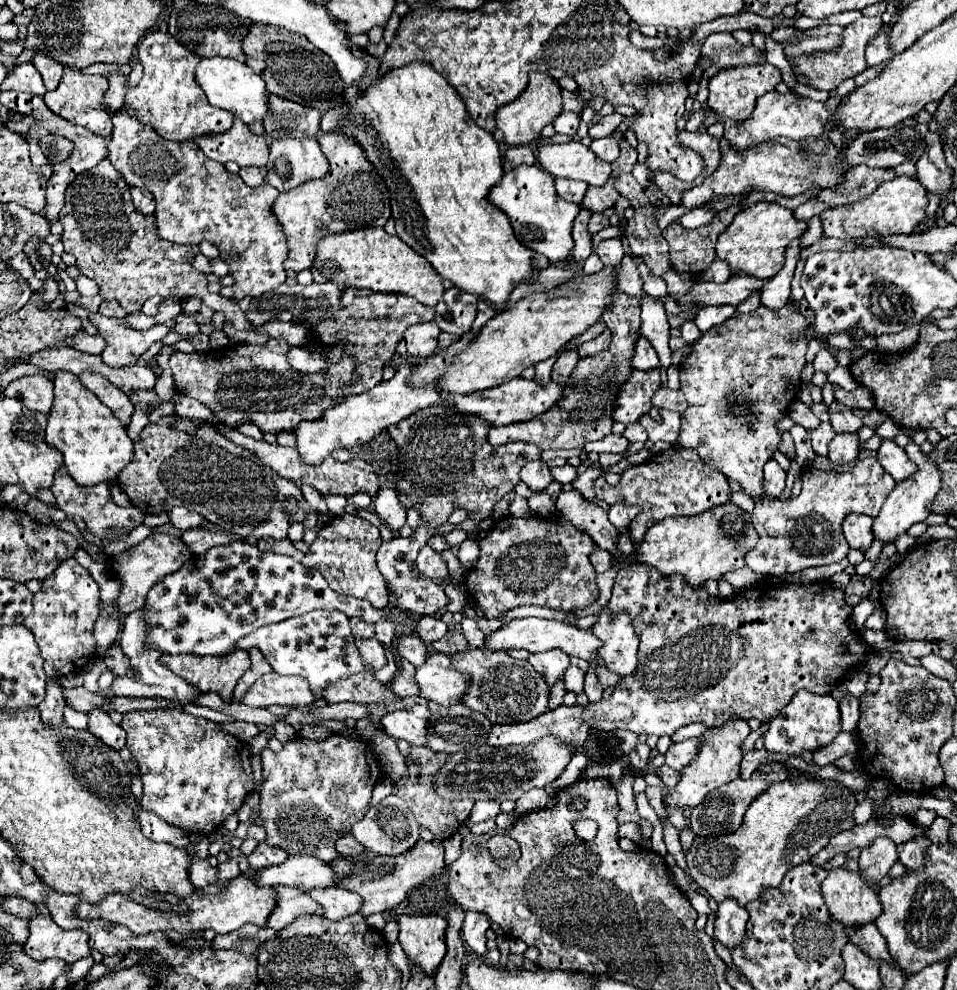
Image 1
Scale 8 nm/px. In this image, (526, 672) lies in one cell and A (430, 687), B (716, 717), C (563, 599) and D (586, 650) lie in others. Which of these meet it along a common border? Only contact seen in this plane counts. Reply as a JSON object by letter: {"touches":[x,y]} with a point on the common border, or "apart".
{"A":{"touches":[462,674]},"B":{"touches":[521,722]},"C":"apart","D":{"touches":[493,651]}}

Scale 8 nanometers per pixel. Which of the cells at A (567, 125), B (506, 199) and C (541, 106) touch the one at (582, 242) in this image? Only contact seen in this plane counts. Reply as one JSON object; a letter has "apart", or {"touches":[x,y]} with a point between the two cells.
{"A":"apart","B":{"touches":[571,230]},"C":"apart"}

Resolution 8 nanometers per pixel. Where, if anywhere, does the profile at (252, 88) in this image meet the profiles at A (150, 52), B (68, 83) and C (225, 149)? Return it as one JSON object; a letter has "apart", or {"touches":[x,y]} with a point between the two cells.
{"A":{"touches":[206,95]},"B":"apart","C":{"touches":[243,120]}}

